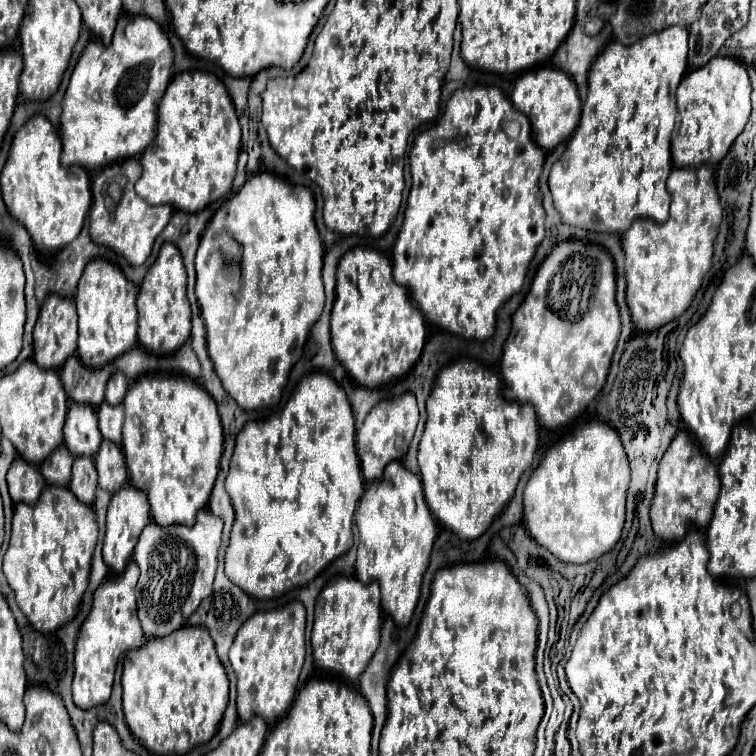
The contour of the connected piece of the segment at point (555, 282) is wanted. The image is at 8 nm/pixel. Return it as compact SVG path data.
M582 240L558 242L540 264L532 286L512 316L512 330L504 344L502 380L506 400L534 404L540 426L554 430L582 414L602 390L620 338L622 322L616 304L616 268L610 252Z

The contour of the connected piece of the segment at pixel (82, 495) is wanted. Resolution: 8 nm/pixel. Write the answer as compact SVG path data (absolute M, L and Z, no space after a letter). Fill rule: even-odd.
M78 456L74 460L72 468L72 480L70 480L70 490L82 500L84 504L92 504L96 496L96 468L94 468L94 458L90 456Z

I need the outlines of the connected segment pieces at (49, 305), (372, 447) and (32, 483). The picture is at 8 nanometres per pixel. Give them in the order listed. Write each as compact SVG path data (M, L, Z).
M48 294L42 304L38 322L34 326L34 362L40 368L54 368L60 370L68 356L76 352L78 340L78 318L74 312L74 300L58 294Z
M406 392L398 398L382 400L368 412L362 428L358 430L358 438L356 438L362 474L364 474L366 480L382 478L388 462L404 458L404 454L408 452L410 442L414 438L416 426L418 426L418 406L416 406L414 394L410 394L410 392Z
M22 458L14 460L6 480L8 480L8 488L10 488L10 496L12 496L14 504L16 502L34 504L38 500L42 488L46 486L46 480L42 480L42 474L38 472L38 468L24 462Z

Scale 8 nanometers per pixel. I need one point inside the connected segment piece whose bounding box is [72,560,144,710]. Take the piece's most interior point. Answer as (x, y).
(111, 628)

